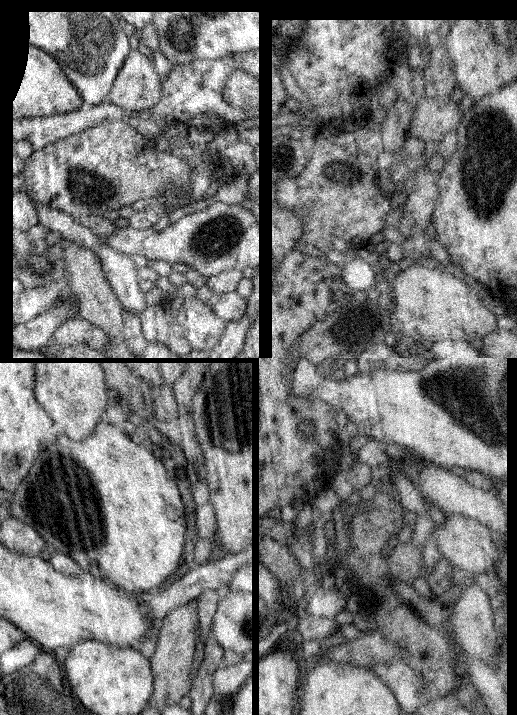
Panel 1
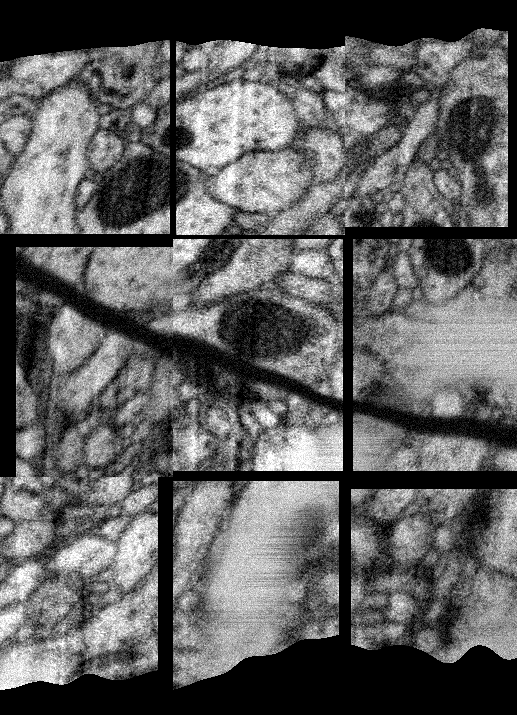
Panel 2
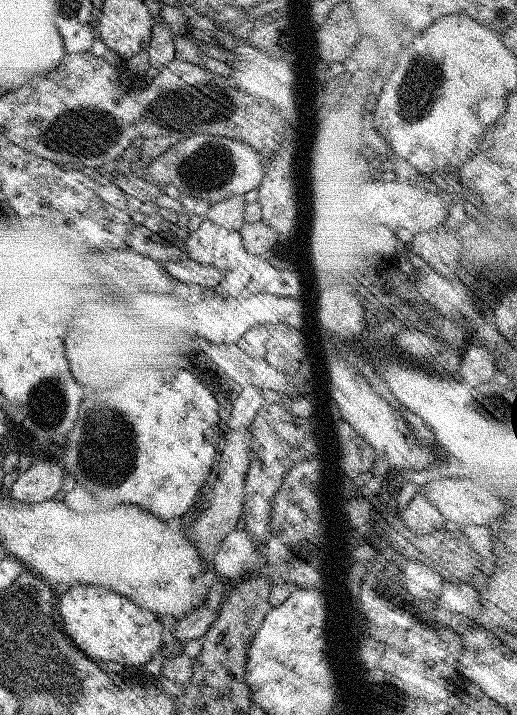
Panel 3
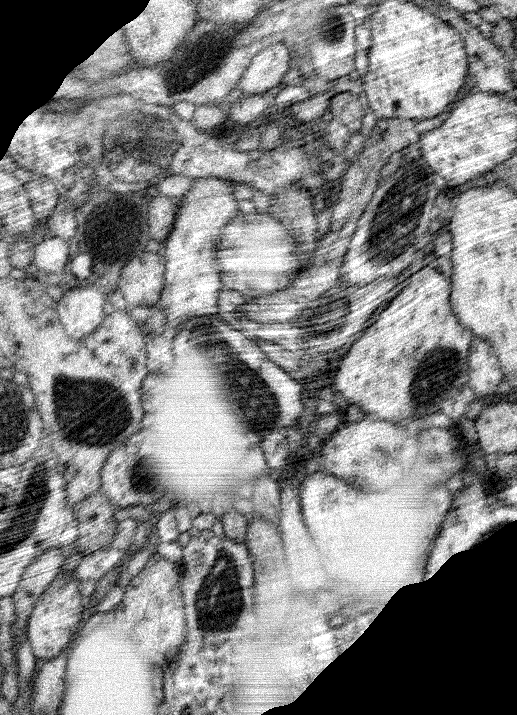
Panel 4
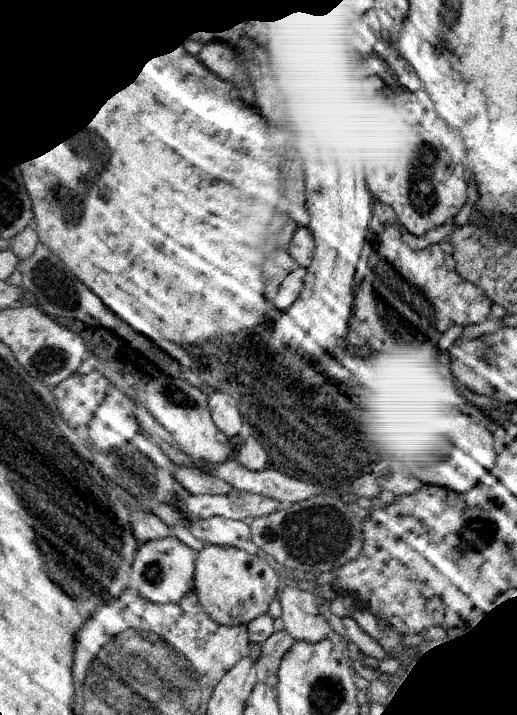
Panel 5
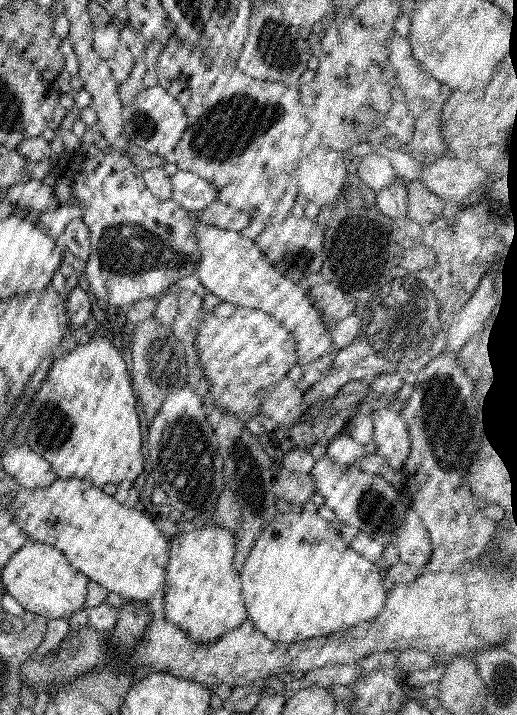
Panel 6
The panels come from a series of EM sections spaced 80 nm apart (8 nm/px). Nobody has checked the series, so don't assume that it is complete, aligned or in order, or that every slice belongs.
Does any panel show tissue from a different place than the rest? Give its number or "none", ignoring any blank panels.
5

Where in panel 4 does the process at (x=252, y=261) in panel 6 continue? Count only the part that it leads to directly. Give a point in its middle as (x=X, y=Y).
(x=188, y=291)

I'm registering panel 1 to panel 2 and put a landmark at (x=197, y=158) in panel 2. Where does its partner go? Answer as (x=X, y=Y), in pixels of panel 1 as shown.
(x=38, y=442)

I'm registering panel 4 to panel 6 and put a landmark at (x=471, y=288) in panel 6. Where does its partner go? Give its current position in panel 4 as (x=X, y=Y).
(x=70, y=103)

